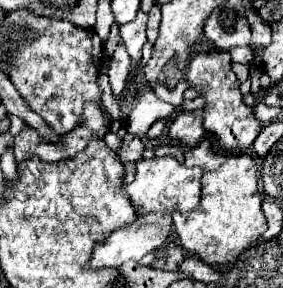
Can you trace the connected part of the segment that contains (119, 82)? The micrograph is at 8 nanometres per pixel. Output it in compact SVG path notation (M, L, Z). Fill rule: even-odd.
M119 45L111 57L111 67L109 67L109 83L111 83L115 99L121 99L123 89L127 89L129 71L131 71L131 57L125 51L125 47Z

